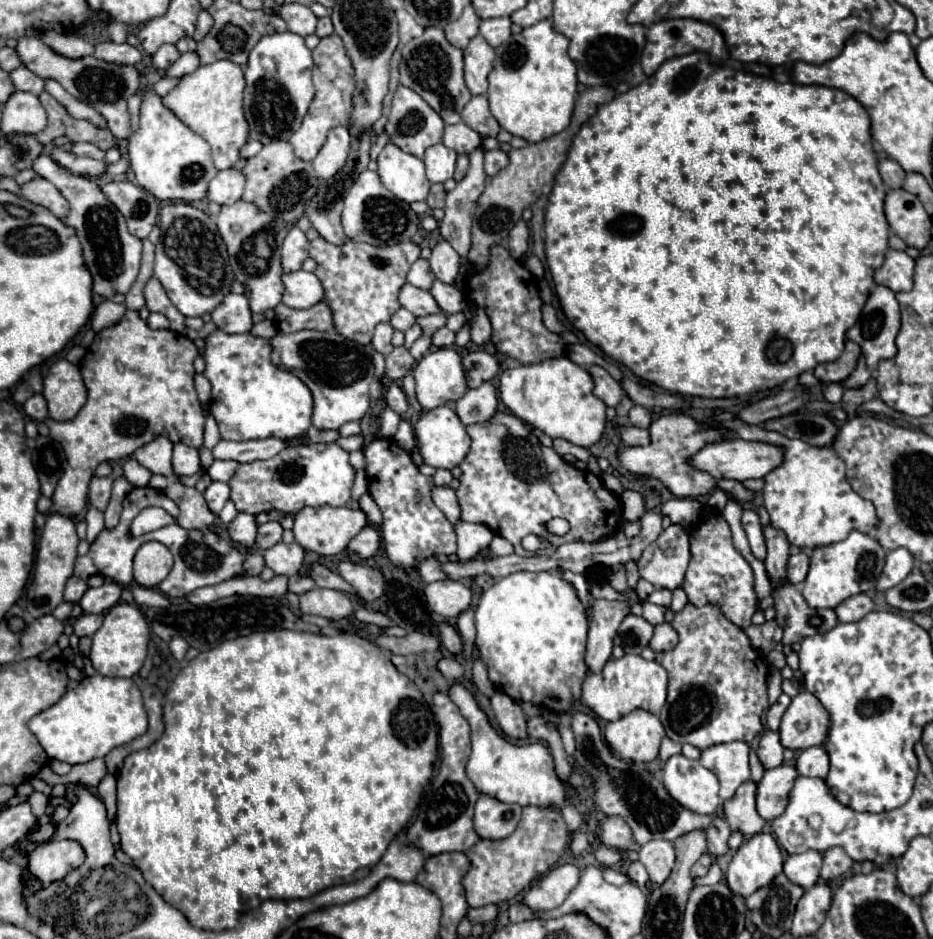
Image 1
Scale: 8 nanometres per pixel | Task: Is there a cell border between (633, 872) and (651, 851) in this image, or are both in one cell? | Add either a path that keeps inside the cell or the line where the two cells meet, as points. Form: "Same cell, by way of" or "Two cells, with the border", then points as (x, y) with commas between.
Two cells, with the border (637, 859), (640, 862), (642, 862), (642, 864), (646, 867), (646, 870), (648, 871), (650, 877), (650, 884)

